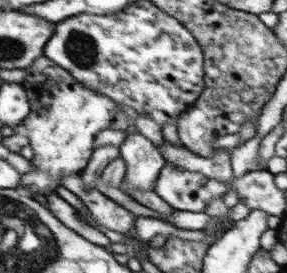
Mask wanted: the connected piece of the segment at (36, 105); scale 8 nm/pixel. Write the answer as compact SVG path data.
M45 55L35 59L34 63L30 67L22 69L22 72L24 72L24 79L19 83L23 85L23 88L26 88L27 96L30 97L31 112L21 123L27 129L29 145L34 152L30 160L34 169L21 175L17 188L29 197L33 197L34 194L46 197L50 192L54 192L56 188L61 186L64 176L69 178L69 176L82 171L87 166L95 149L95 135L105 129L124 131L133 127L133 122L113 99L87 88Z

